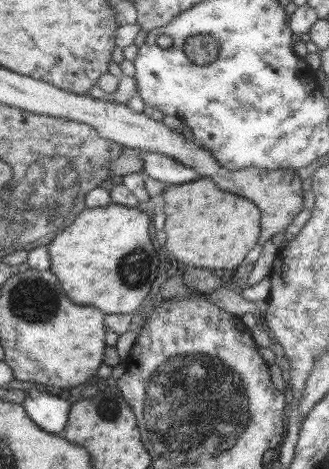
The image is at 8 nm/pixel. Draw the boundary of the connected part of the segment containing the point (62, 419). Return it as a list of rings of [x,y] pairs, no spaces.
[[[33,386],[24,391],[21,405],[29,420],[42,432],[59,435],[65,429],[70,404],[57,392],[49,394],[43,392],[43,388]]]

